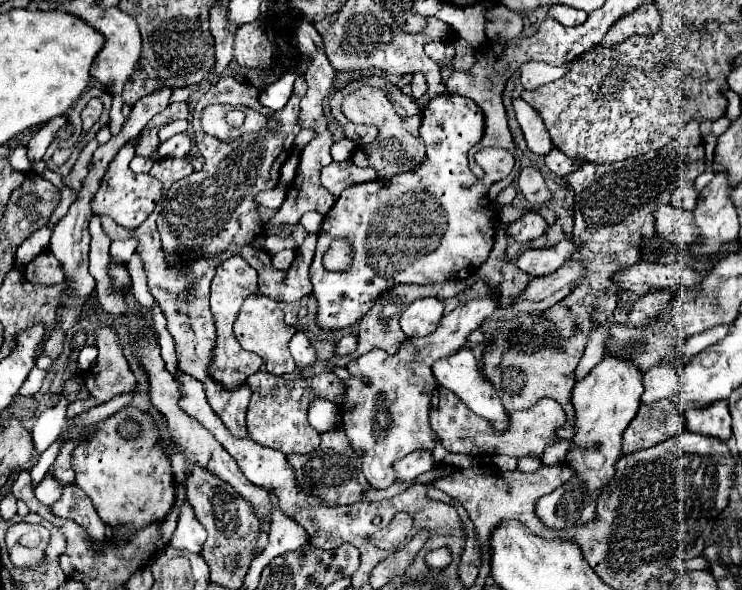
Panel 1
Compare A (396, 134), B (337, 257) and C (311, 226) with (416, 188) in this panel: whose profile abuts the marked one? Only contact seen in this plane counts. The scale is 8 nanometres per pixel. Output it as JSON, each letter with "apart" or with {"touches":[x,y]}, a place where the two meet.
{"A":{"touches":[425,153]},"B":{"touches":[328,249]},"C":{"touches":[321,224]}}

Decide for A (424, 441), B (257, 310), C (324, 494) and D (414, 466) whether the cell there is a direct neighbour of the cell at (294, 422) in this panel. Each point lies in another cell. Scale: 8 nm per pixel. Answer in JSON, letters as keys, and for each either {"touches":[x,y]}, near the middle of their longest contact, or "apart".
{"A":{"touches":[342,393]},"B":{"touches":[273,374]},"C":{"touches":[306,452]},"D":"apart"}

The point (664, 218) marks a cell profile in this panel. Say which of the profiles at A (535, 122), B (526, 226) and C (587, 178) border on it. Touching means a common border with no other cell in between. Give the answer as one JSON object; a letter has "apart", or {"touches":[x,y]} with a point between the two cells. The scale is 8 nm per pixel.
{"A":"apart","B":"apart","C":{"touches":[655,215]}}

